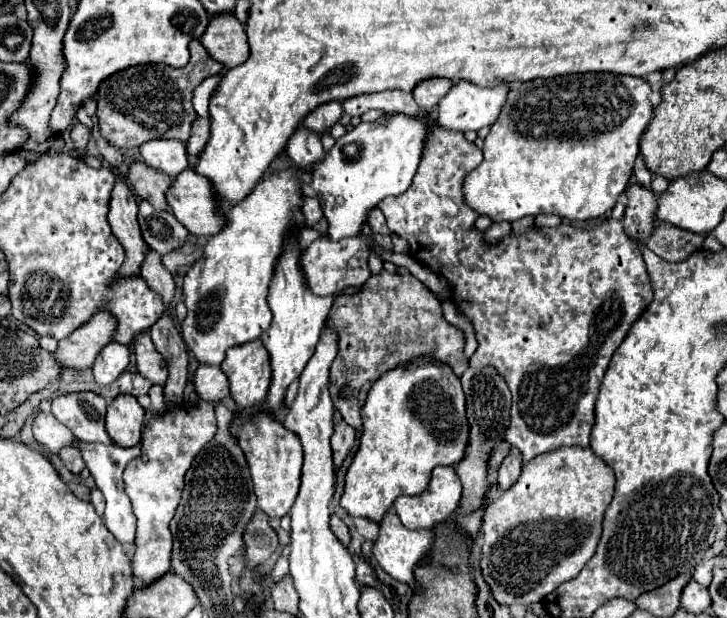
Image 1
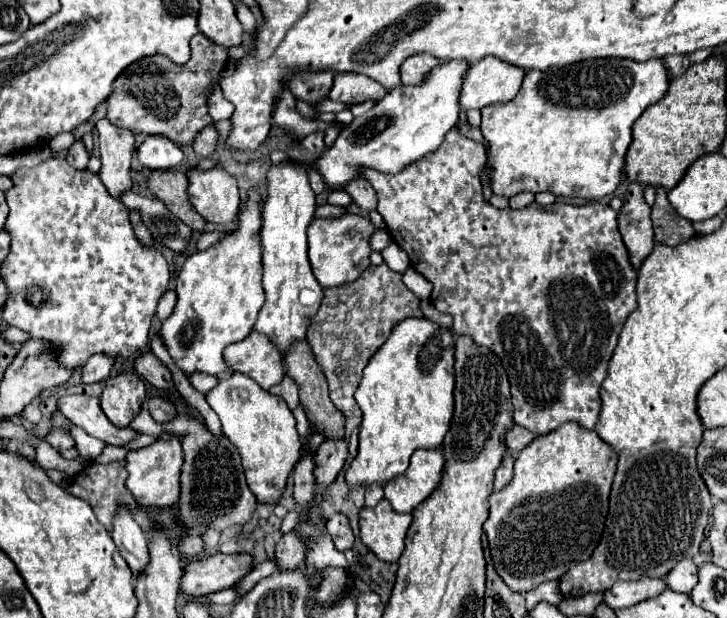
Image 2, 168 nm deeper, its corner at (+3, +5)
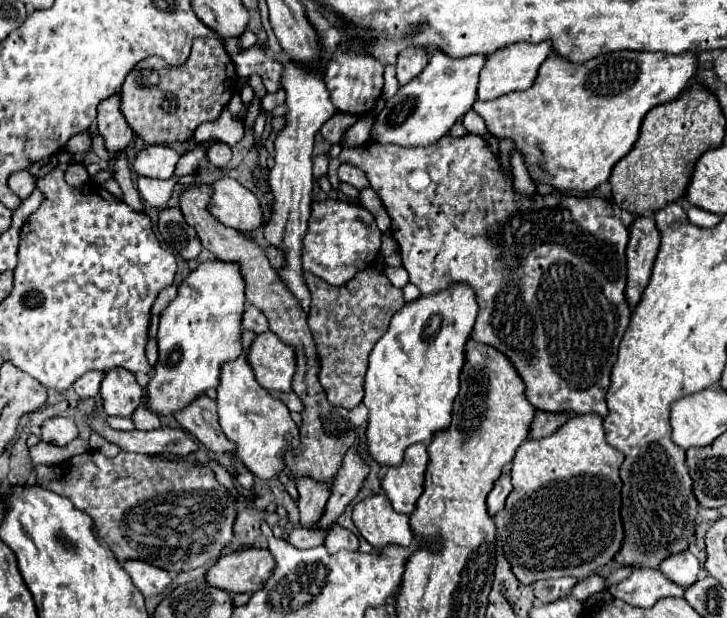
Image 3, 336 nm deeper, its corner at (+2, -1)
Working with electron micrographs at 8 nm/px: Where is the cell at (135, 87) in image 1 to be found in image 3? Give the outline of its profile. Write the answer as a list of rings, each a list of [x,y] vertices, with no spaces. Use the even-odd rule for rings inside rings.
[[[196,38],[192,54],[182,66],[170,66],[158,56],[138,62],[122,82],[120,108],[134,134],[146,144],[186,142],[202,122],[220,116],[234,96],[234,82],[238,82],[238,74],[224,42],[218,38]]]

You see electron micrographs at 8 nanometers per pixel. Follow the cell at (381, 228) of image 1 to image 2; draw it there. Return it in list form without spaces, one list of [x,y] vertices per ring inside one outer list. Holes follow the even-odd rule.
[[[353,180],[349,186],[347,186],[347,192],[351,194],[353,202],[357,206],[361,206],[365,212],[371,212],[371,210],[377,210],[377,196],[373,192],[373,186],[367,182],[367,180]]]

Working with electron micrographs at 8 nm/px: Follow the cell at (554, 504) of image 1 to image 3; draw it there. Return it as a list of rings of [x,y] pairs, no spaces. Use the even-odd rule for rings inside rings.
[[[598,414],[572,416],[554,434],[540,440],[524,440],[520,444],[510,474],[514,488],[504,510],[494,516],[494,522],[504,544],[504,554],[512,564],[512,572],[522,584],[562,576],[582,580],[606,566],[606,562],[618,554],[618,546],[622,546],[622,480],[618,476],[622,460],[624,454],[606,442],[602,418],[598,418]]]

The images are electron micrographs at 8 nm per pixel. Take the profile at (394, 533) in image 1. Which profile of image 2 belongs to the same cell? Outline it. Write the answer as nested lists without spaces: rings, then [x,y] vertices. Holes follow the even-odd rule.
[[[387,500],[361,510],[361,542],[383,562],[395,564],[405,548],[411,514],[393,512]]]

